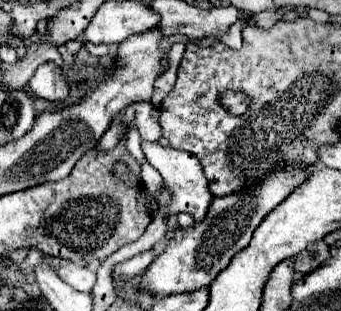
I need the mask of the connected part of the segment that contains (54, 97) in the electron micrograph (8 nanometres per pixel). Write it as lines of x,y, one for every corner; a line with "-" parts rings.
44,63
36,69
30,79
30,93
50,103
64,103
68,99
68,87
62,83
62,75
58,75
56,63

